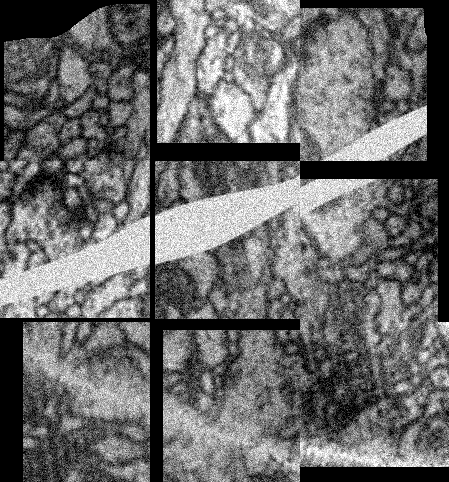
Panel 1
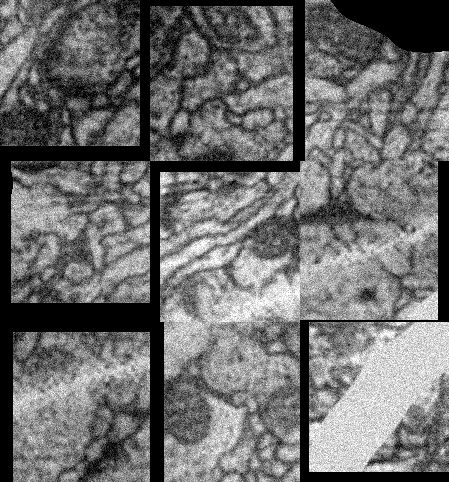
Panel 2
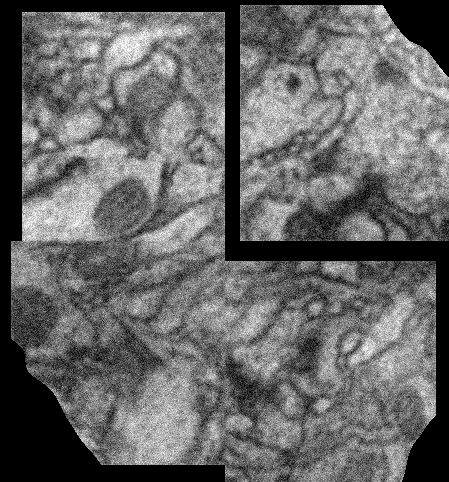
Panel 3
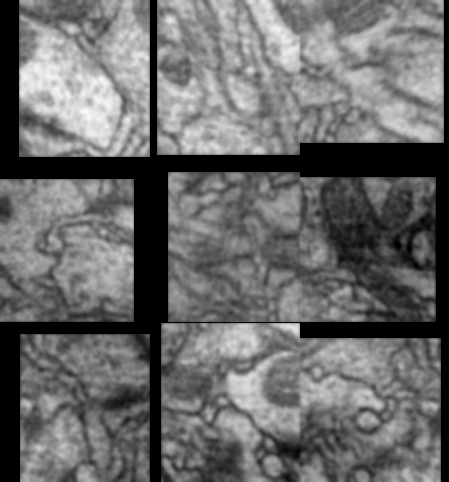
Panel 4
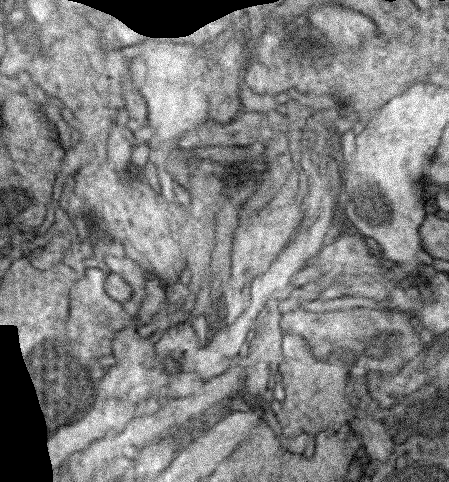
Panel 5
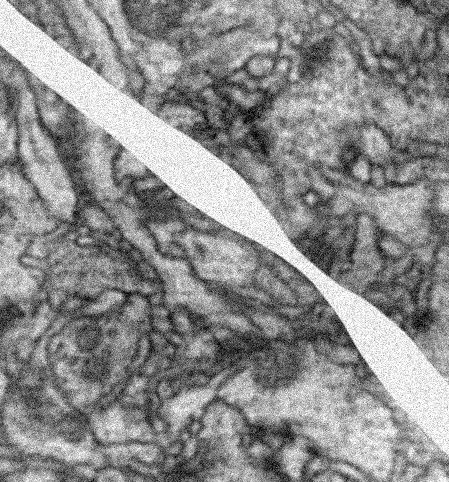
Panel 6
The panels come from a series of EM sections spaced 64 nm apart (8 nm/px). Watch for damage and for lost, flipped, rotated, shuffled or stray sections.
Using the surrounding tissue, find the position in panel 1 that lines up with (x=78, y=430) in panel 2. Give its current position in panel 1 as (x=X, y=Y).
(x=295, y=7)

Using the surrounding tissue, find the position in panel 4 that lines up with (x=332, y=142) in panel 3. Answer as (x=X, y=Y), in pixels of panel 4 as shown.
(x=93, y=214)

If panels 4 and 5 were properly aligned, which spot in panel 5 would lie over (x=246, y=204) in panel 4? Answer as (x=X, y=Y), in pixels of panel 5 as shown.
(x=166, y=145)

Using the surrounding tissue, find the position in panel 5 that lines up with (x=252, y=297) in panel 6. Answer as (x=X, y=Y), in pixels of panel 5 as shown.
(x=292, y=222)

